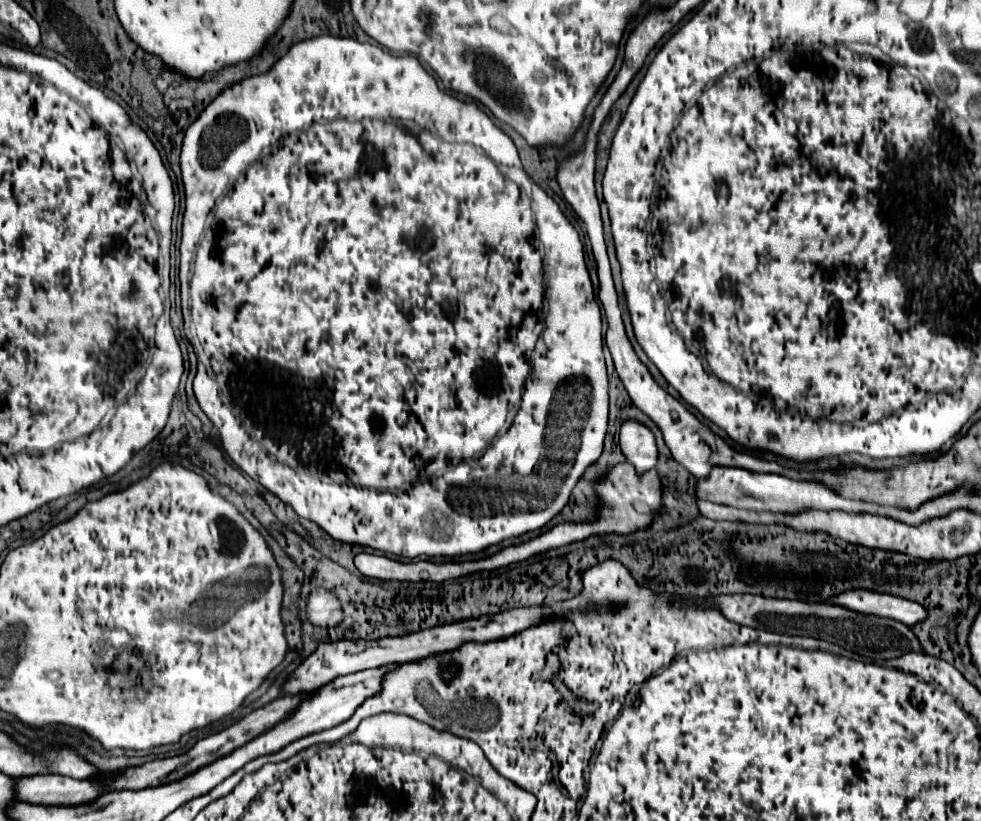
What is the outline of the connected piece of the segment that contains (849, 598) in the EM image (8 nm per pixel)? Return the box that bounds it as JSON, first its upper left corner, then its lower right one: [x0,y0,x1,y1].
[828,591,928,627]

